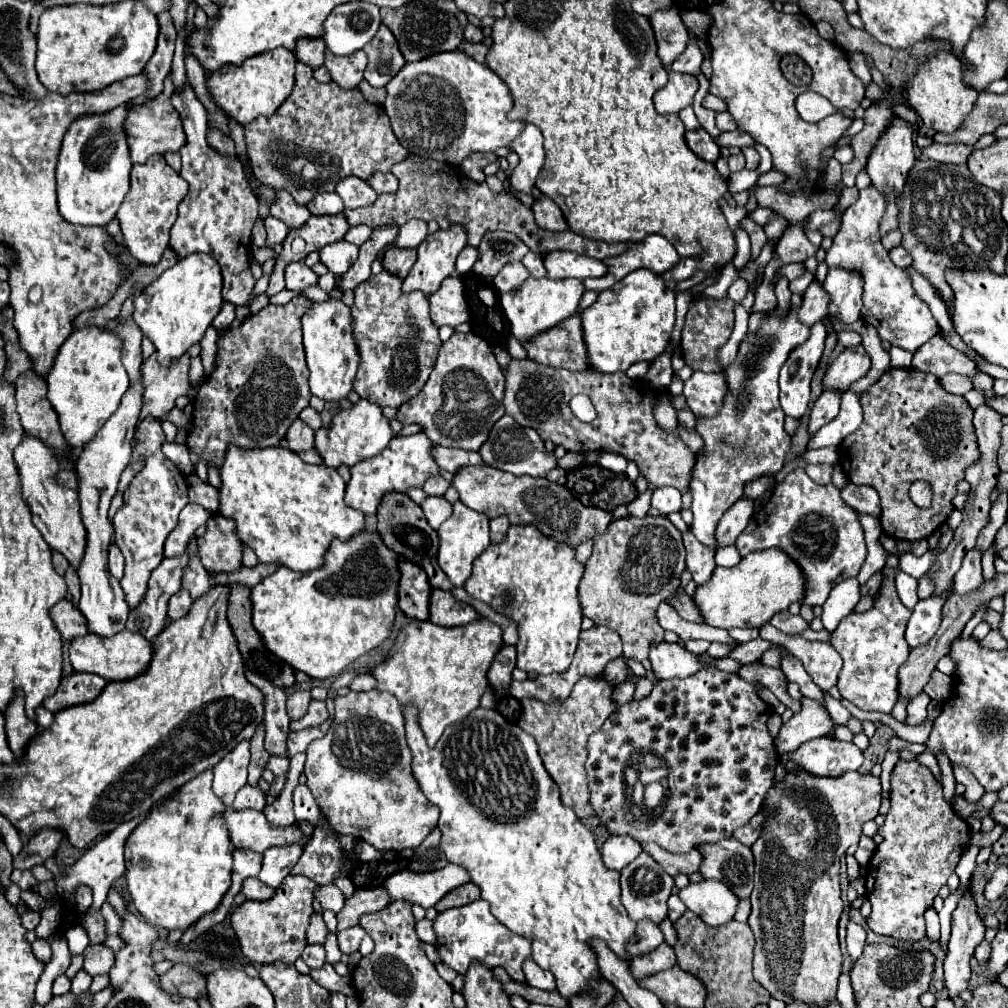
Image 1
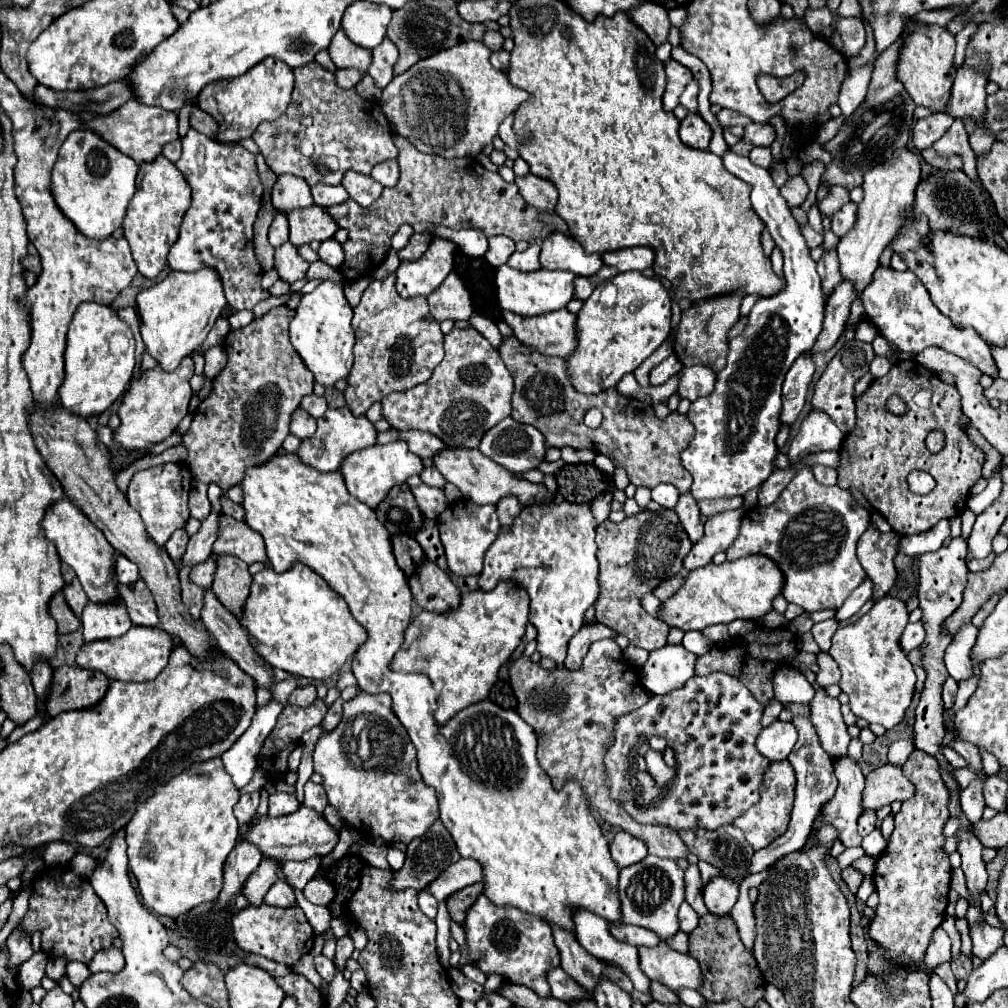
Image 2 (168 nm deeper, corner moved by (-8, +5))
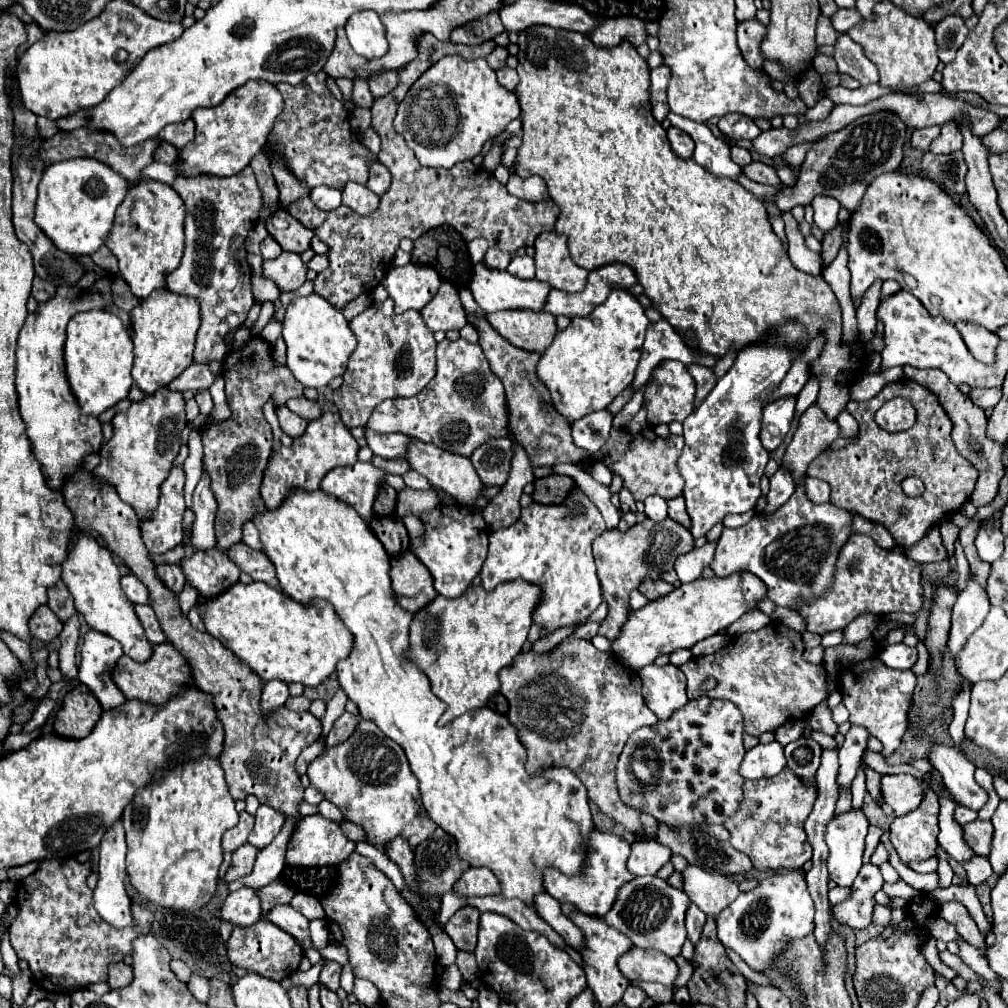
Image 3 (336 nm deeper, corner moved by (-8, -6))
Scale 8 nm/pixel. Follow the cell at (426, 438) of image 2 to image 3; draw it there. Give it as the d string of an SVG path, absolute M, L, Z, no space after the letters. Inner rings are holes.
M364 429L364 437L368 447L372 449L374 455L384 457L384 459L394 459L394 457L406 457L406 449L408 449L408 437L400 435L400 433L390 433L390 435L382 435L376 433L372 429Z

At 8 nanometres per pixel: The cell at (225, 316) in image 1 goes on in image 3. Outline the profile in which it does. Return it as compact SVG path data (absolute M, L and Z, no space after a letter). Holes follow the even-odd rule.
M192 363L180 377L176 377L168 389L170 391L186 391L186 389L208 389L214 383L214 375L208 365Z

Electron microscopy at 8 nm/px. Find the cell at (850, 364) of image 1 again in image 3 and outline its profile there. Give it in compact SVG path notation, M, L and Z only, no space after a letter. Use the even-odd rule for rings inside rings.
M810 405L800 417L792 443L788 445L786 455L782 459L782 467L788 473L792 473L796 485L806 475L806 467L810 465L810 461L824 449L828 449L836 439L838 439L838 423L828 421L816 405Z

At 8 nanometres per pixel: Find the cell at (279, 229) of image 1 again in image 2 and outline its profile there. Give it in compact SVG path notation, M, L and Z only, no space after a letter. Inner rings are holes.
M276 214L272 224L270 224L270 232L268 232L268 238L270 238L270 244L274 248L282 246L284 242L288 242L288 218L286 214Z

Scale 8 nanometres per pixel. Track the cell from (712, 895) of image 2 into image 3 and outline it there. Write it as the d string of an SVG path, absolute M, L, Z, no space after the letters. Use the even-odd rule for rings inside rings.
M688 865L682 871L682 879L684 879L684 893L706 915L720 913L720 909L726 909L726 905L732 903L740 893L738 881L706 871L698 873L698 867L694 865Z

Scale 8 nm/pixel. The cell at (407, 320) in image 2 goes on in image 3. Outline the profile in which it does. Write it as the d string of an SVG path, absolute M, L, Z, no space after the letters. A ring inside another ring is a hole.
M392 299L372 303L364 313L350 321L350 329L354 331L358 345L342 375L344 383L334 391L334 405L346 427L366 427L368 417L378 403L392 397L414 397L432 381L436 373L436 341L418 311L396 315Z

